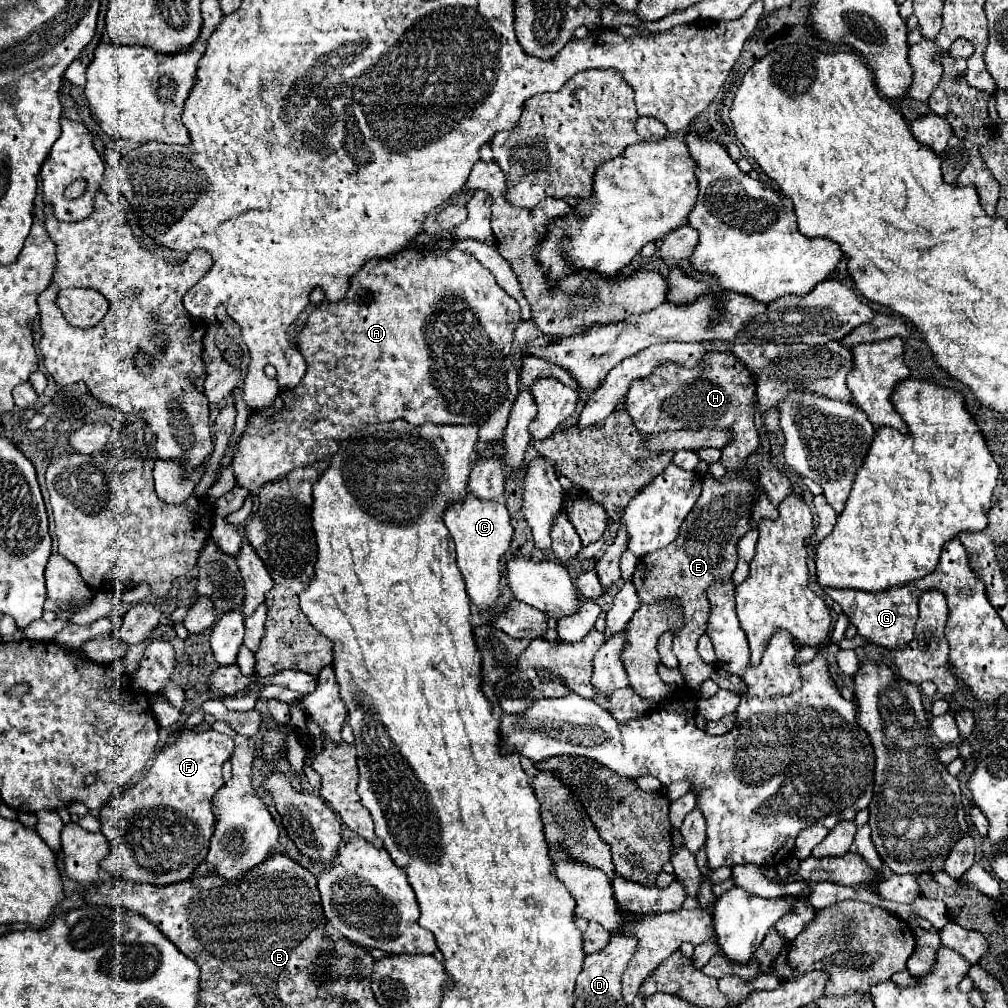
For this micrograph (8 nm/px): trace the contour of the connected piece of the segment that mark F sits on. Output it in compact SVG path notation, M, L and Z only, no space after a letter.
M187 729L179 733L175 745L165 745L157 755L149 773L133 785L119 799L111 799L99 815L101 833L111 843L111 853L103 861L103 869L123 881L149 883L149 885L173 885L191 877L191 873L205 861L209 851L209 839L213 833L213 811L211 797L225 783L221 775L221 765L233 753L233 739L217 731L193 733Z

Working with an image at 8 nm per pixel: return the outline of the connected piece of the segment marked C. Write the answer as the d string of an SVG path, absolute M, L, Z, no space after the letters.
M467 495L463 503L451 505L443 521L453 537L455 551L457 551L457 567L465 579L467 593L473 601L473 605L479 611L491 613L495 607L499 607L501 597L501 579L503 579L503 567L507 561L507 553L513 541L513 527L511 517L507 513L507 507L503 503L481 503L475 501L475 497Z

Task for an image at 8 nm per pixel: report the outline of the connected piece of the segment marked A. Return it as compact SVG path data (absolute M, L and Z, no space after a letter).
M415 247L415 249L401 251L395 259L389 259L389 261L379 261L379 259L367 261L363 265L363 269L359 273L355 273L355 277L351 277L351 287L349 287L347 295L343 297L343 301L321 303L309 315L305 327L299 331L299 335L297 335L299 351L307 361L307 373L301 379L301 383L293 389L281 391L269 407L253 411L249 415L245 433L243 433L241 443L239 443L239 451L233 459L233 471L235 471L237 485L241 485L249 491L257 491L265 483L273 481L275 477L283 477L297 467L307 467L307 465L313 465L317 461L331 459L337 453L337 445L341 443L341 439L347 439L353 431L357 431L365 423L377 423L377 421L405 419L411 425L425 425L425 423L475 425L479 429L479 441L477 441L477 447L475 447L477 453L483 453L483 449L489 449L489 447L503 451L503 435L505 435L505 427L507 427L509 409L511 409L511 405L513 405L513 401L519 393L519 377L517 377L517 369L511 361L513 331L515 331L519 321L521 321L519 303L513 297L509 297L495 283L495 277L491 275L491 271L485 269L469 251L459 251L459 249L453 247L447 253L435 253L435 251L427 251L423 247Z

